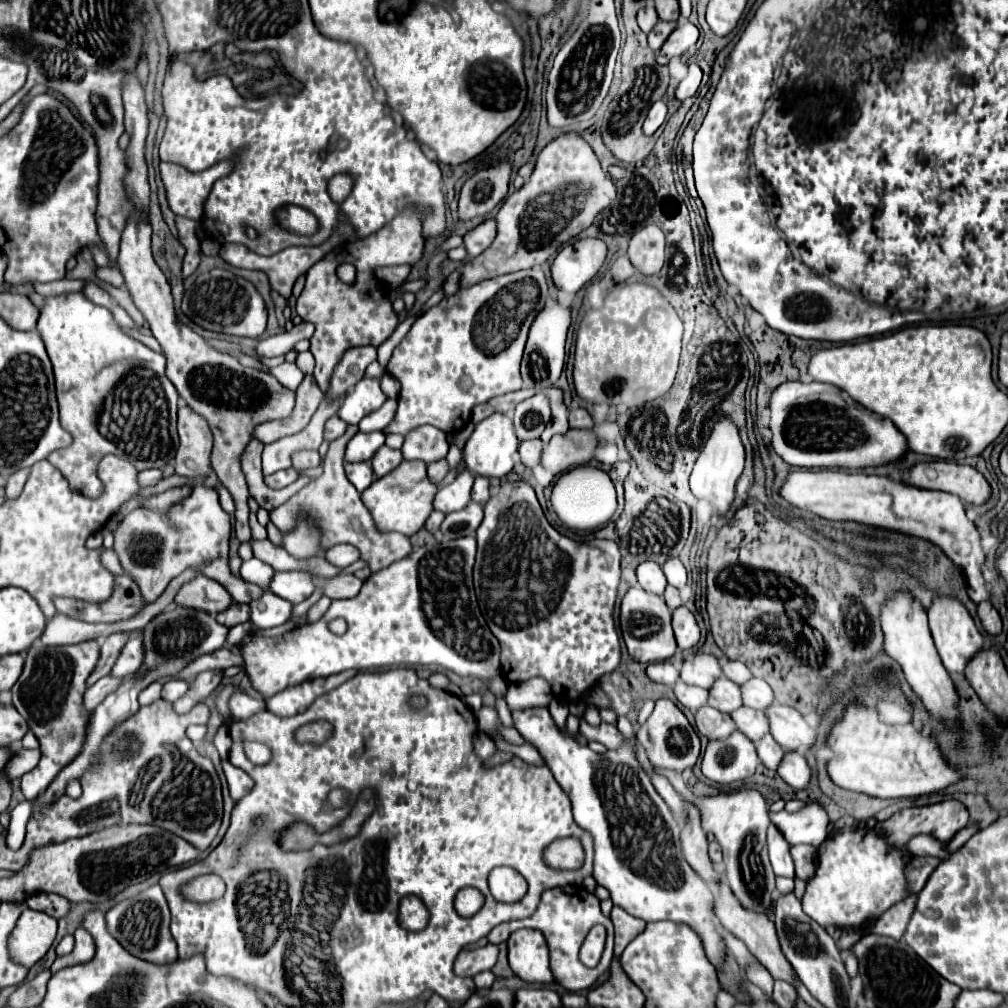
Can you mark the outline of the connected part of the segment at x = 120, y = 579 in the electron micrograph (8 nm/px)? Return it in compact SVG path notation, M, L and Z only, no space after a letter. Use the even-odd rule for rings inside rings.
M114 575L114 579L116 583L112 595L106 601L90 603L80 599L58 597L54 599L56 611L88 623L114 623L134 617L144 609L146 603L140 595L138 585L128 575Z

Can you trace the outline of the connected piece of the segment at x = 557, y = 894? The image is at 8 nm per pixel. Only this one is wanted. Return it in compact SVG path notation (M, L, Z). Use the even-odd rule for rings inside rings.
M554 887L554 889L546 889L542 893L540 905L538 905L538 909L536 909L536 913L532 917L496 925L488 933L488 941L494 943L494 945L504 943L508 939L508 935L512 931L520 929L520 927L530 927L530 929L542 931L542 935L546 937L546 943L548 943L548 951L550 951L550 971L552 971L556 983L564 985L564 989L568 989L568 991L586 991L586 989L590 989L590 985L594 985L596 979L604 971L608 971L608 967L610 967L610 961L612 961L612 945L614 945L614 927L612 927L612 921L602 915L598 897L596 895L590 895L582 887ZM594 925L604 925L606 927L606 947L604 947L604 953L602 953L600 963L594 969L588 969L578 959L578 951L580 951L580 945L582 945L584 937L588 935L588 931Z

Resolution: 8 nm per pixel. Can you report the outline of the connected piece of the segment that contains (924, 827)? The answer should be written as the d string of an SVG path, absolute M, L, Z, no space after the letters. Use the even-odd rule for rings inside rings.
M948 799L948 801L926 805L926 807L910 807L910 809L896 811L890 819L886 819L884 823L880 823L876 831L880 833L880 837L888 845L904 845L904 843L908 843L908 839L912 835L918 835L918 833L932 835L932 837L940 839L942 843L946 843L946 841L950 841L966 825L968 825L968 809L960 801Z

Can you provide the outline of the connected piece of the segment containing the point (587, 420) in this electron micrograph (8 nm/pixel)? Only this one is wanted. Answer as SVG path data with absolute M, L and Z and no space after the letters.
M572 409L570 411L570 427L572 429L592 429L592 417L586 409Z

